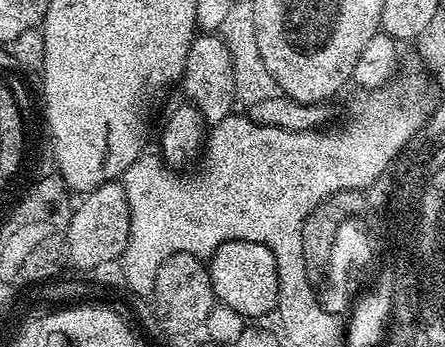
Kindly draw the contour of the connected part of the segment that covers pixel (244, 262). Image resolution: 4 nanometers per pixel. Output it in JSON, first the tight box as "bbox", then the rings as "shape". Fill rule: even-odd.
{"bbox":[208,241,280,319],"shape":[[[225,241],[210,254],[208,268],[215,298],[221,304],[232,307],[232,311],[240,311],[242,317],[253,319],[277,310],[280,283],[276,255],[272,255],[268,247],[251,241]]]}

